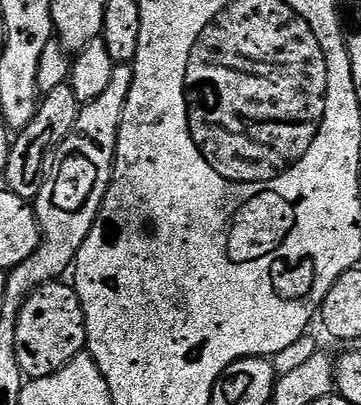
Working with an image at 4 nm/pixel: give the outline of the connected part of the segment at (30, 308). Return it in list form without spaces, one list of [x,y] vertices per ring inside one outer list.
[[[64,283],[44,284],[24,301],[16,323],[16,349],[18,366],[25,377],[37,380],[43,376],[53,376],[85,351],[88,335],[84,311],[75,287]]]

